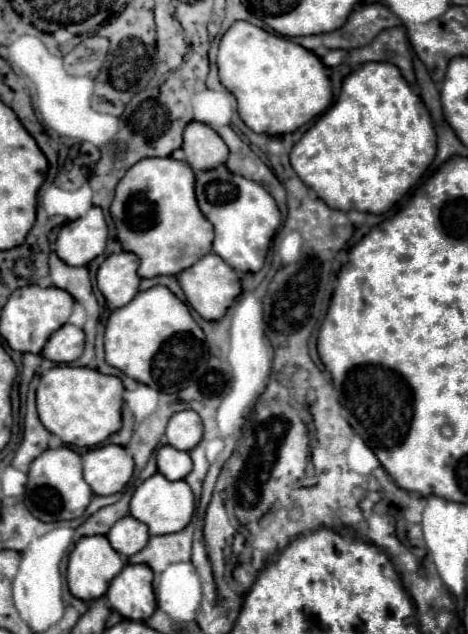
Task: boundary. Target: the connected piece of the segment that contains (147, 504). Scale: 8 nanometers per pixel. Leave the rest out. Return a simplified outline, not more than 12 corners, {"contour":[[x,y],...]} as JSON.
{"contour":[[161,473],[131,497],[131,515],[149,535],[185,529],[195,497]]}

